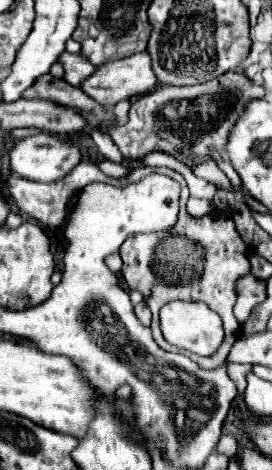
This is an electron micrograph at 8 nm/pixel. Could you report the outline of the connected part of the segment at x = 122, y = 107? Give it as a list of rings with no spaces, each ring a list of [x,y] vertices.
[[[129,100],[119,102],[114,108],[114,114],[116,116],[116,122],[119,125],[123,125],[128,121],[128,112],[131,107]]]

